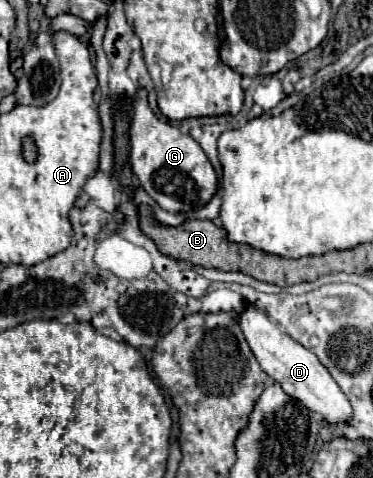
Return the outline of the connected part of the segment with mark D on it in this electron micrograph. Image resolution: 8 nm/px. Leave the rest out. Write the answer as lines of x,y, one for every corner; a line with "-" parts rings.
255,306
247,308
239,316
241,330
249,342
249,348
253,350
259,366
263,368
265,374
269,374
275,382
281,384
285,394
291,394
291,398
297,398
303,402
309,410
319,412
329,428
337,430
337,436
345,436
343,428
347,422
351,422
351,402
347,402
347,396
343,390
339,390
339,384
331,378
327,368
319,362
311,350
303,348
299,342
289,338
279,330
279,326
265,316
265,312
257,310

